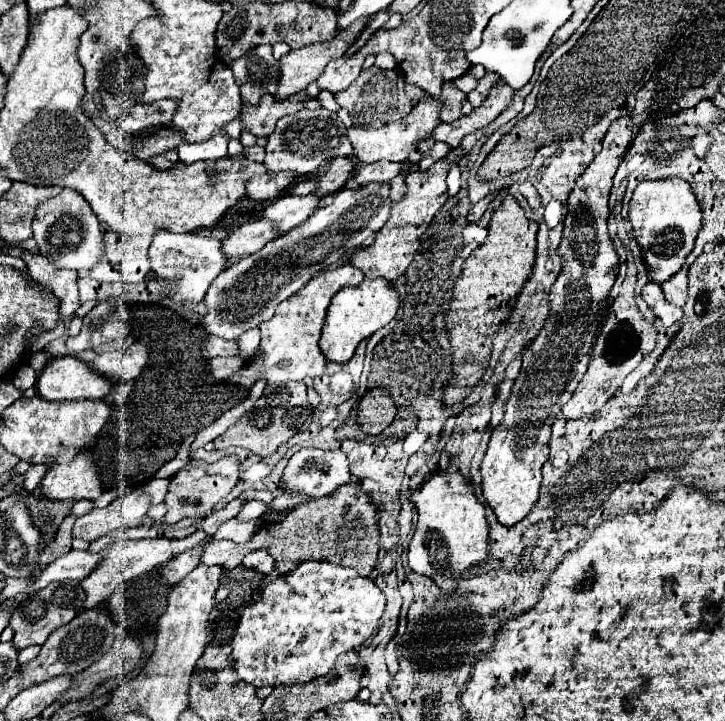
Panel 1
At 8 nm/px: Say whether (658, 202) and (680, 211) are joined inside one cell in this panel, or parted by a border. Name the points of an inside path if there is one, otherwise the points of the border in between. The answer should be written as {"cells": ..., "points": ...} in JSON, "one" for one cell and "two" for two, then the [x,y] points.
{"cells":"one","points":[[669,203]]}

